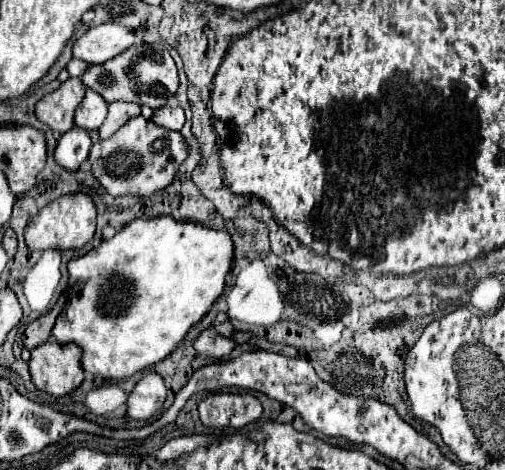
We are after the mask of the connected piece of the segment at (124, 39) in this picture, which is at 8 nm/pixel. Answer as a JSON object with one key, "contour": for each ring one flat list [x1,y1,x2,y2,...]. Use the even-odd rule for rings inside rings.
{"contour":[[107,22,89,28,81,38,77,38,73,44,73,56,85,60,87,64,107,62,107,58,113,58,123,48,131,46,133,40,135,38,129,28]]}

